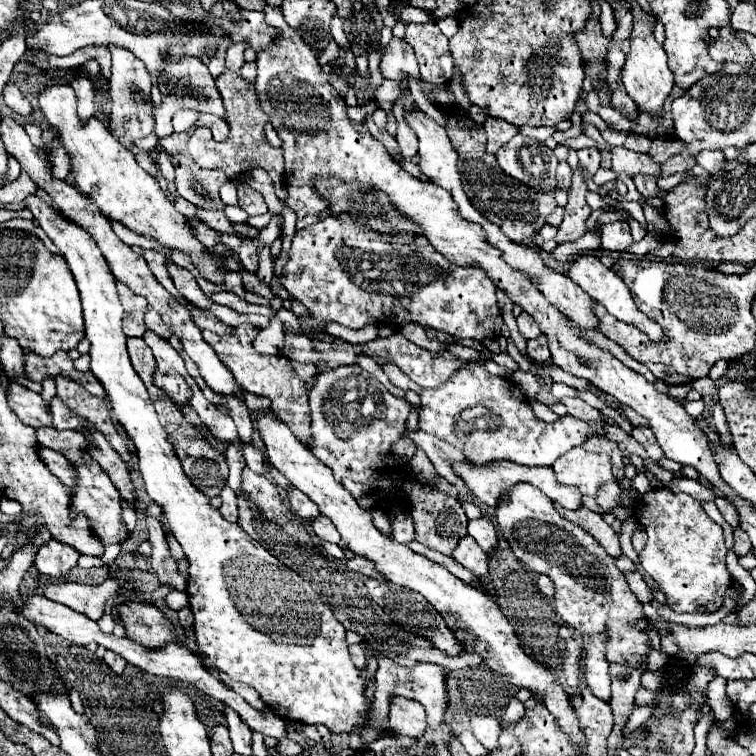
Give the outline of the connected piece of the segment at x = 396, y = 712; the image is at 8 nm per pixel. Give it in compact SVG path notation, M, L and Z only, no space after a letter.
M393 697L389 721L399 735L407 737L421 737L425 729L423 725L428 725L423 705L419 705L419 701L411 701L405 697Z

